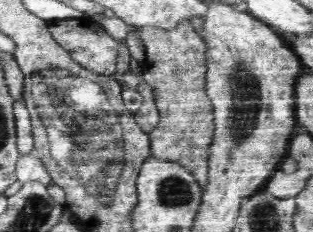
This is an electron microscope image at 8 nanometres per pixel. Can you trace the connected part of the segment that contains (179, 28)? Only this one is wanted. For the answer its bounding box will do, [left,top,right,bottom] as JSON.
[134,18,215,188]

